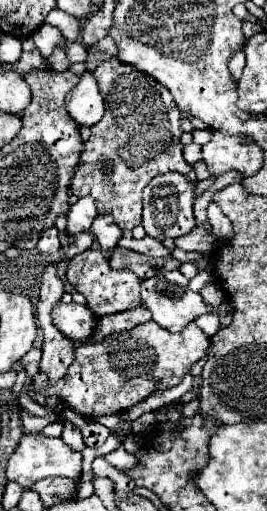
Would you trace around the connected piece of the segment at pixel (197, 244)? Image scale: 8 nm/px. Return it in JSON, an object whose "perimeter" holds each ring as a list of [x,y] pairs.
{"perimeter":[[[210,224],[196,226],[190,234],[180,236],[178,240],[174,240],[174,244],[176,244],[176,248],[182,248],[182,250],[208,252],[208,250],[212,250],[212,244],[214,244],[214,236],[212,236],[210,230],[212,230]]]}

